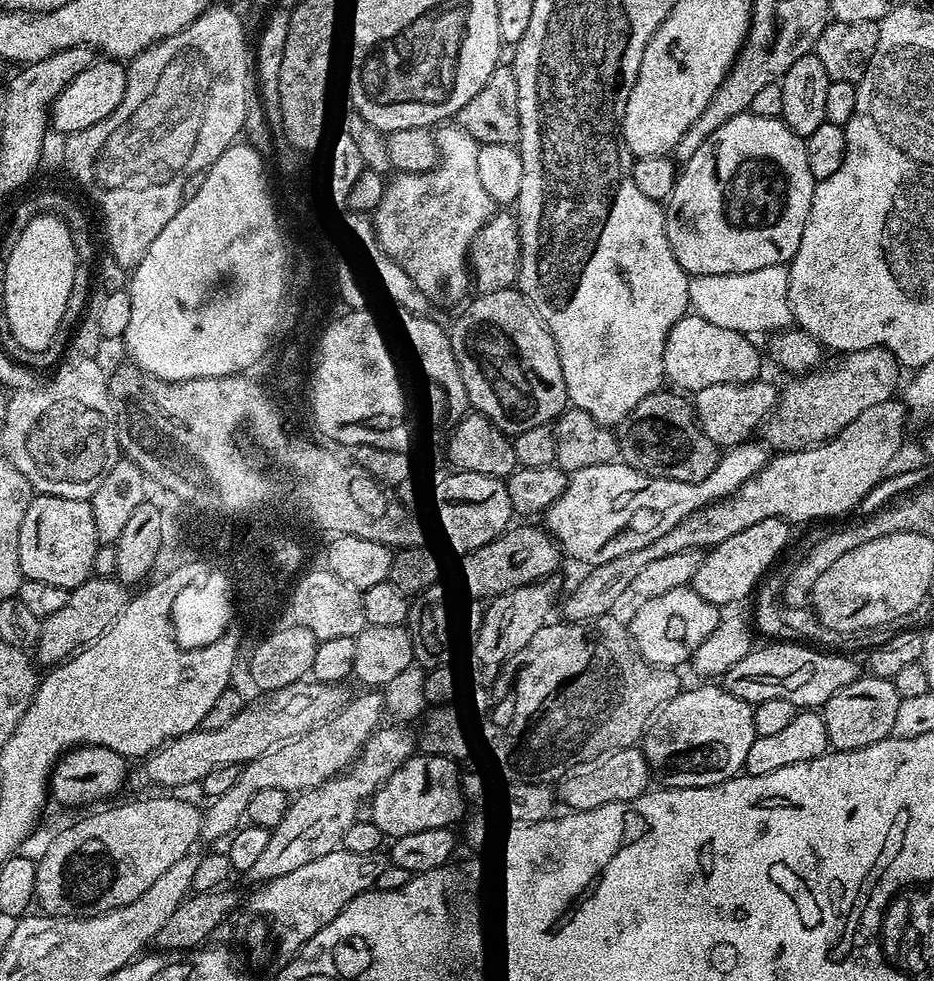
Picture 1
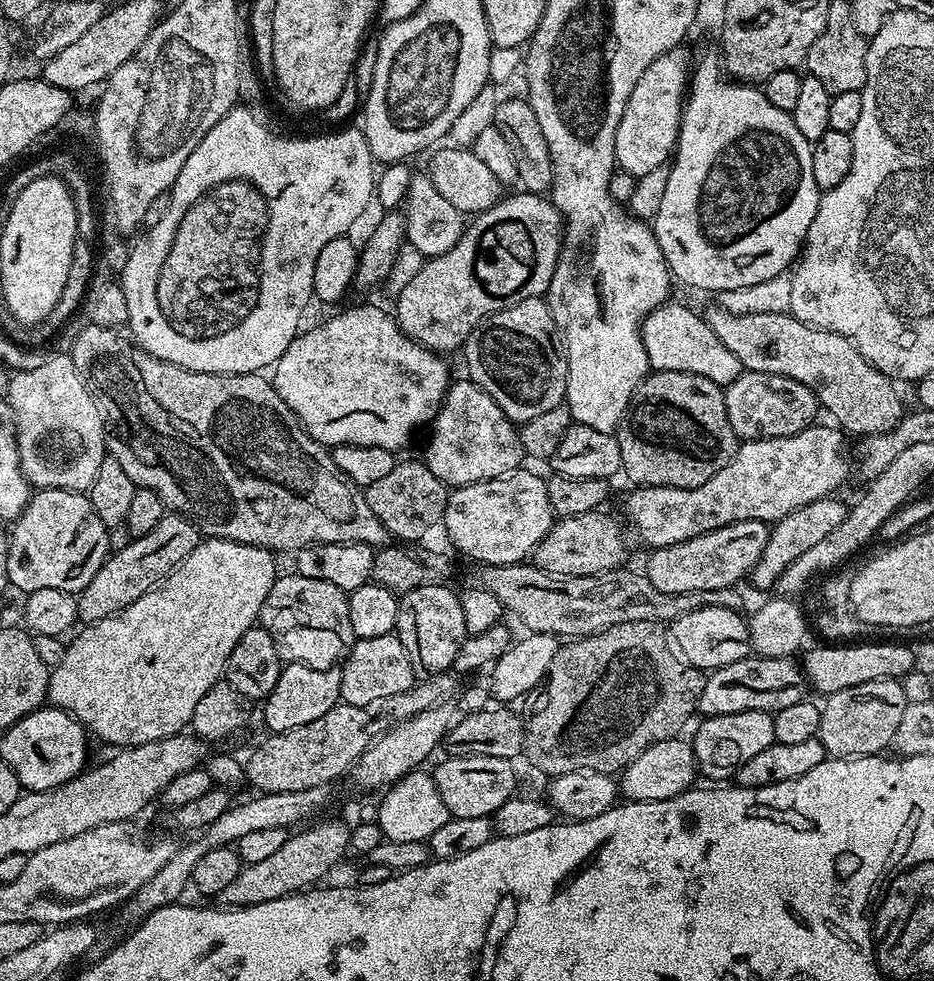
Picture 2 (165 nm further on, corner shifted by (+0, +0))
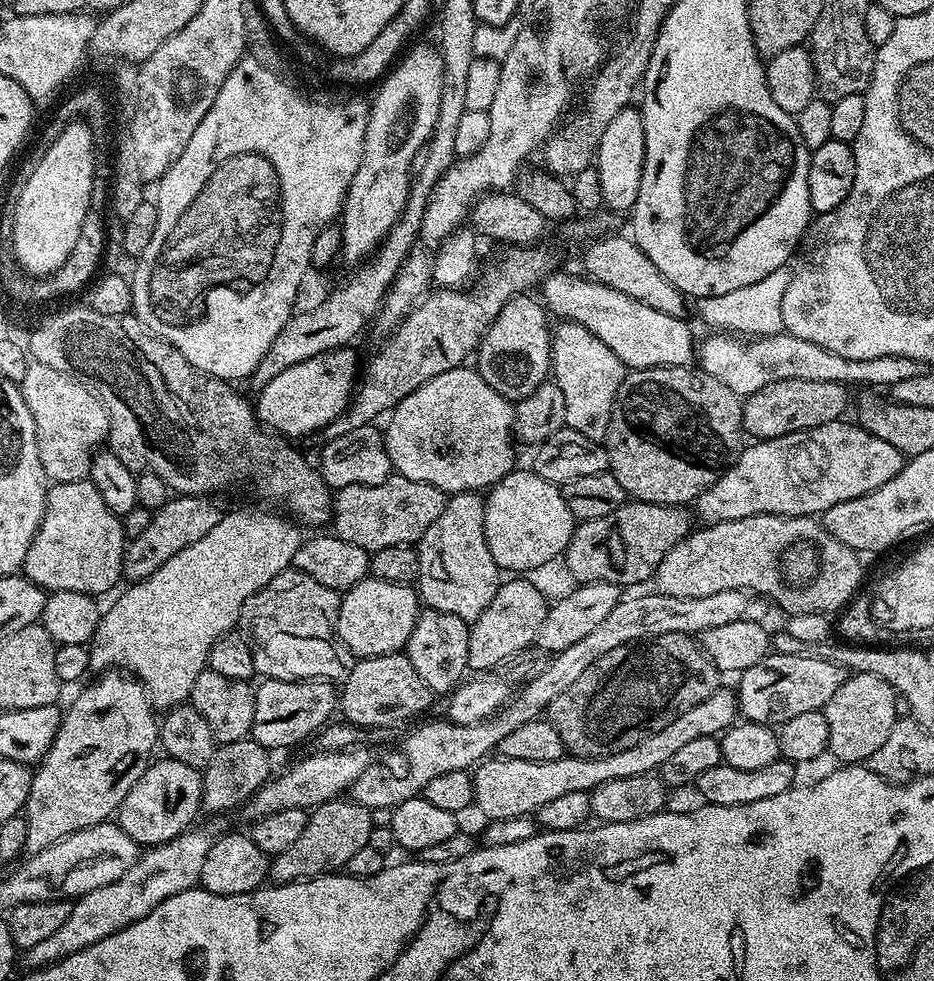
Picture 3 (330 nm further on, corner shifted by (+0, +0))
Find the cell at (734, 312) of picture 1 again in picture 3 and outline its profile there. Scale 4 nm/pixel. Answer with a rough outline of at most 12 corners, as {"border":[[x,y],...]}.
{"border":[[785,266],[751,286],[700,300],[712,330],[744,338],[784,332]]}

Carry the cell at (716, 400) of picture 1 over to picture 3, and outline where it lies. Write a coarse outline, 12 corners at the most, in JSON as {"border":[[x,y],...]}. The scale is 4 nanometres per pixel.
{"border":[[783,380],[743,401],[769,440],[845,415],[849,385]]}

